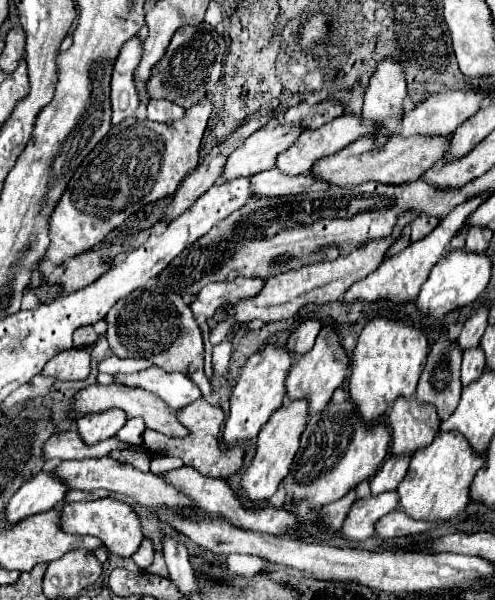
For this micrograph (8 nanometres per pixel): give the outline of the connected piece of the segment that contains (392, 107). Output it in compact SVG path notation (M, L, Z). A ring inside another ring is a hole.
M386 57L376 65L376 71L368 81L362 109L364 117L382 121L380 129L376 131L378 137L386 137L386 133L392 133L400 127L404 115L404 97L404 65L396 57Z

